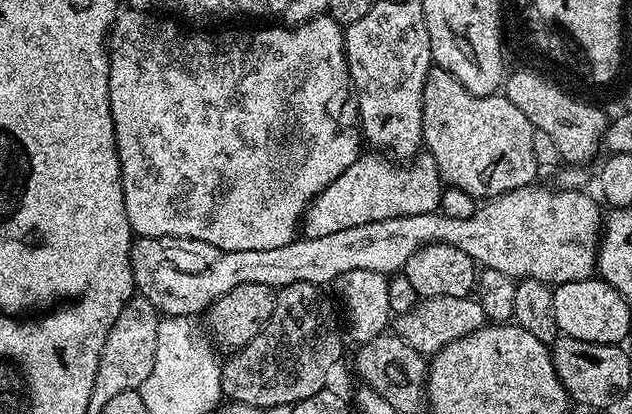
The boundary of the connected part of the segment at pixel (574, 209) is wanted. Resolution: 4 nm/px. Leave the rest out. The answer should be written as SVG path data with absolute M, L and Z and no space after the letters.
M530 186L528 188L518 188L515 192L505 192L502 196L482 203L474 216L463 220L459 218L447 218L440 211L428 212L427 214L411 214L403 218L387 218L383 222L367 222L367 226L351 226L351 230L339 230L339 234L327 234L324 238L311 238L310 240L295 238L287 246L275 246L275 250L219 250L207 242L199 242L191 238L179 238L178 236L142 236L134 239L133 248L129 251L131 270L133 271L133 283L136 291L140 293L140 295L145 296L147 302L151 302L151 306L157 308L158 313L164 314L165 316L187 316L193 318L198 315L196 312L202 311L201 313L204 313L206 309L216 304L219 298L223 298L223 294L235 290L235 286L254 284L255 286L267 286L274 290L282 288L283 286L291 286L291 282L311 282L318 286L329 286L332 285L337 275L344 274L349 270L371 270L384 274L397 274L404 269L407 258L411 258L411 254L415 254L415 250L419 250L425 244L455 246L459 250L463 250L463 254L471 257L473 263L482 269L490 268L491 270L499 270L502 274L507 274L517 280L538 280L544 284L556 286L566 284L567 282L579 282L580 280L590 279L590 277L597 272L597 249L600 245L603 231L602 205L598 203L596 199L593 201L585 190L554 190L555 192L552 192L549 188L537 187L538 186Z

